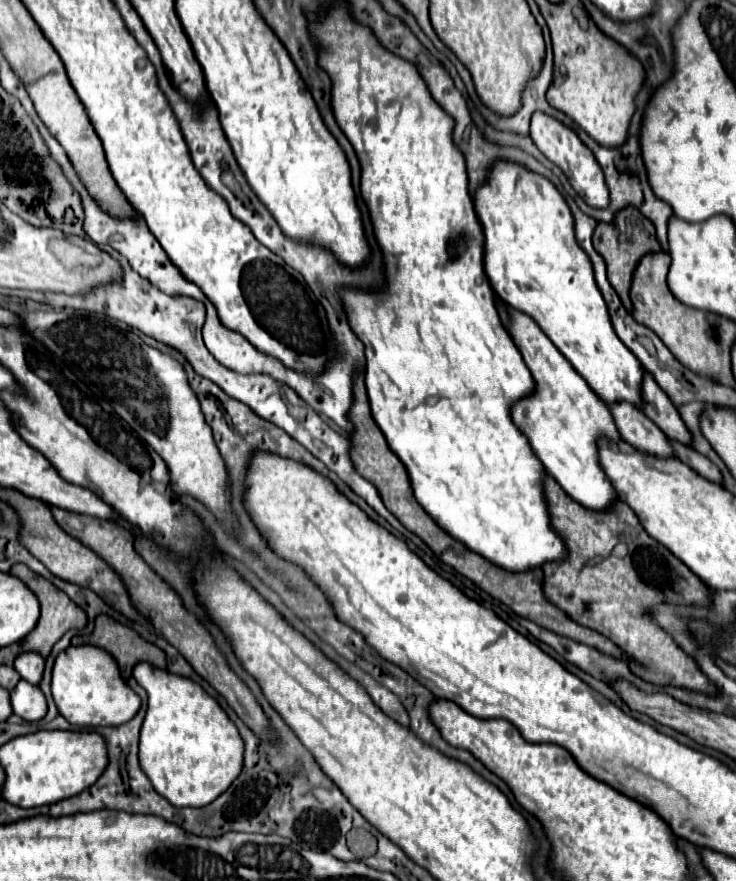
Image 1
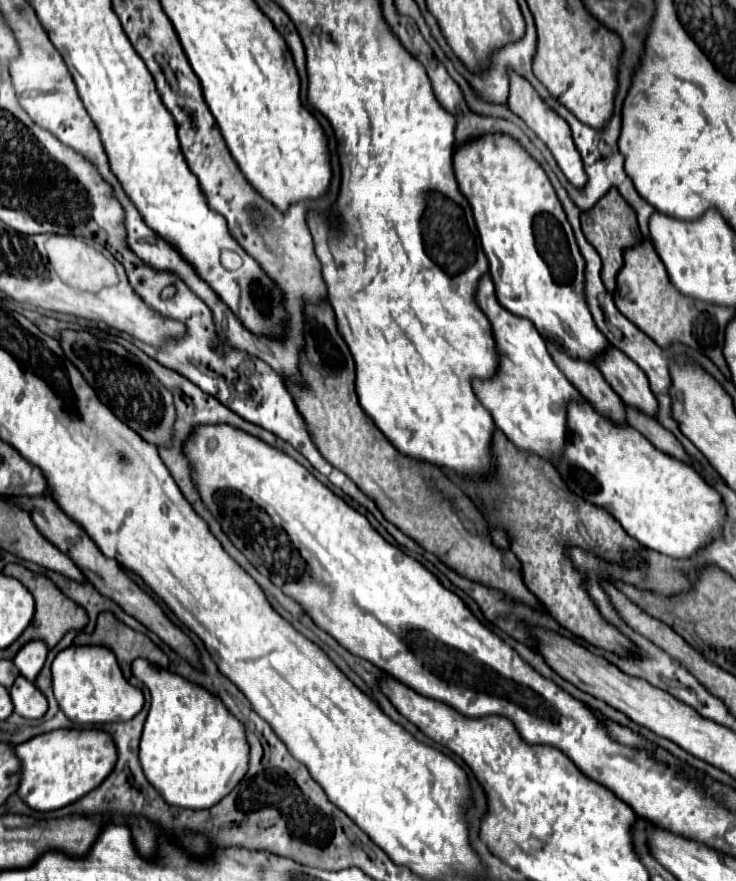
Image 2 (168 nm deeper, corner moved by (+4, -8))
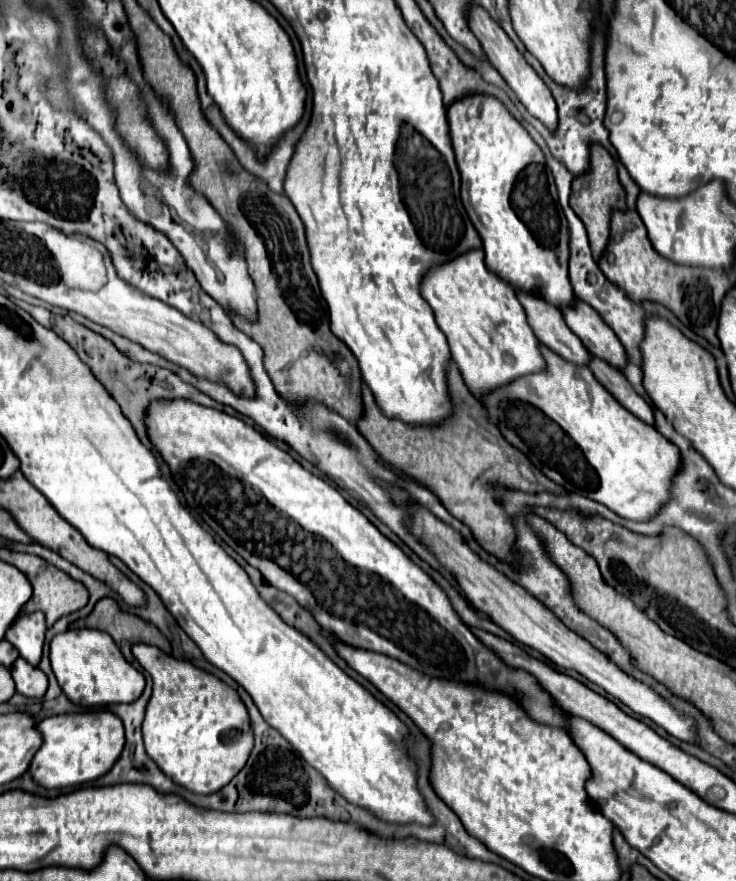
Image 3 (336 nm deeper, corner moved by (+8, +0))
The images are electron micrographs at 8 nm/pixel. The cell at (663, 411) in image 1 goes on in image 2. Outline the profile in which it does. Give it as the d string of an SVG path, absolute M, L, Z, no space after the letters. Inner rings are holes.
M610 346L602 356L596 358L598 370L604 374L606 382L612 386L612 390L622 398L624 404L634 406L646 414L658 412L658 402L648 388L648 380L640 368L624 352ZM638 398L638 400L636 400Z

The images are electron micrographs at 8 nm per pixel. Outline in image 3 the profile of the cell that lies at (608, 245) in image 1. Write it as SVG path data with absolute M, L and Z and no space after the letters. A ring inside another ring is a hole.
M602 146L592 148L590 166L592 166L592 170L588 174L574 178L570 206L576 212L576 216L584 222L586 232L588 232L588 240L590 240L590 248L592 248L592 256L596 262L600 262L600 258L604 256L604 248L608 244L608 236L610 236L612 212L626 210L626 192L618 180L618 172L616 172L612 156Z

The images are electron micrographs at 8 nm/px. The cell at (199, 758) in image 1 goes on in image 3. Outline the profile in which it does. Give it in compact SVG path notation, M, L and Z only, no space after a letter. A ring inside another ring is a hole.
M136 644L132 646L132 654L140 662L140 666L152 676L154 682L152 698L146 706L146 716L142 722L144 748L148 756L172 782L180 784L182 788L194 794L214 794L216 790L224 788L244 768L254 744L248 710L240 700L240 696L216 676L198 670L190 662L176 660L158 650L156 646Z

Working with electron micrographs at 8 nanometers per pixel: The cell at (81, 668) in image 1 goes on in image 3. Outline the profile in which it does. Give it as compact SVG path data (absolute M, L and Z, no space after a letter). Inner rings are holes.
M68 630L56 634L50 642L50 662L68 700L84 708L136 702L146 684L144 676L124 660L114 640L100 630Z

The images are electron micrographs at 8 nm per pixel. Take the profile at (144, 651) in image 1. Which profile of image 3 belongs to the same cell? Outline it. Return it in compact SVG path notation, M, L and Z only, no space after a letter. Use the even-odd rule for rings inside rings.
M102 598L100 602L96 602L94 610L86 618L72 622L68 628L98 628L102 632L108 632L118 646L150 644L170 654L170 644L156 626L122 612L112 598Z

